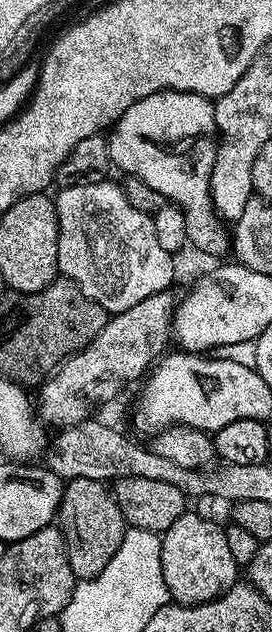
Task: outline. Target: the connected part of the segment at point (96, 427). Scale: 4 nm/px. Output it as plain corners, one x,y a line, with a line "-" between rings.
88,420
79,426
70,426
58,431
59,439
46,447
46,469
51,470
59,478
88,478
106,483
107,478
148,478
149,480
165,480
173,484
184,495
199,494
203,490
202,473
198,469
186,470
175,463
171,463
164,456
154,453
146,445
138,446
131,438
126,438
119,430
106,426
103,422

